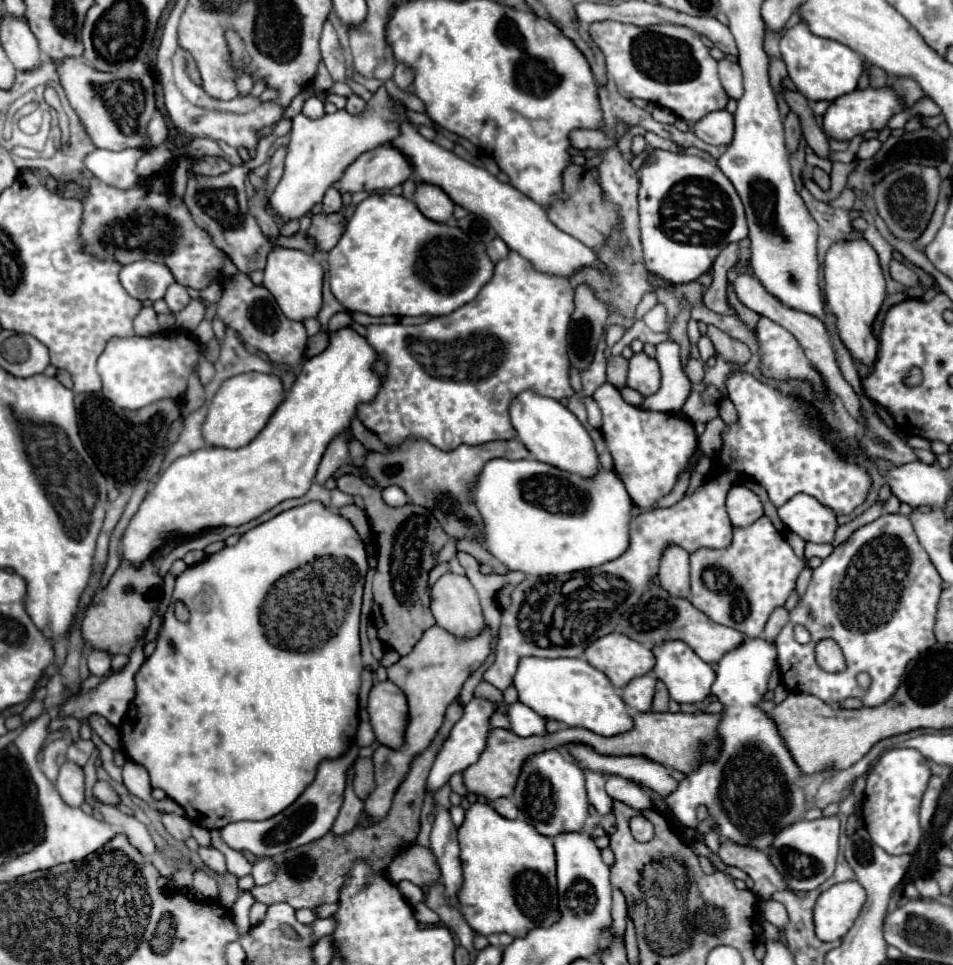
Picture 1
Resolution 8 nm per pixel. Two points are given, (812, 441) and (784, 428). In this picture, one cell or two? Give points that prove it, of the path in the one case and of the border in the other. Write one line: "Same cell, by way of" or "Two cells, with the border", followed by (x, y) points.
Same cell, by way of (799, 433)

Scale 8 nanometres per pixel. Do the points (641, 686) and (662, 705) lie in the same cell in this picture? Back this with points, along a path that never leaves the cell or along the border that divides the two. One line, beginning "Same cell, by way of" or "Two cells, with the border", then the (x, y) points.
Two cells, with the border (652, 710), (657, 680)

